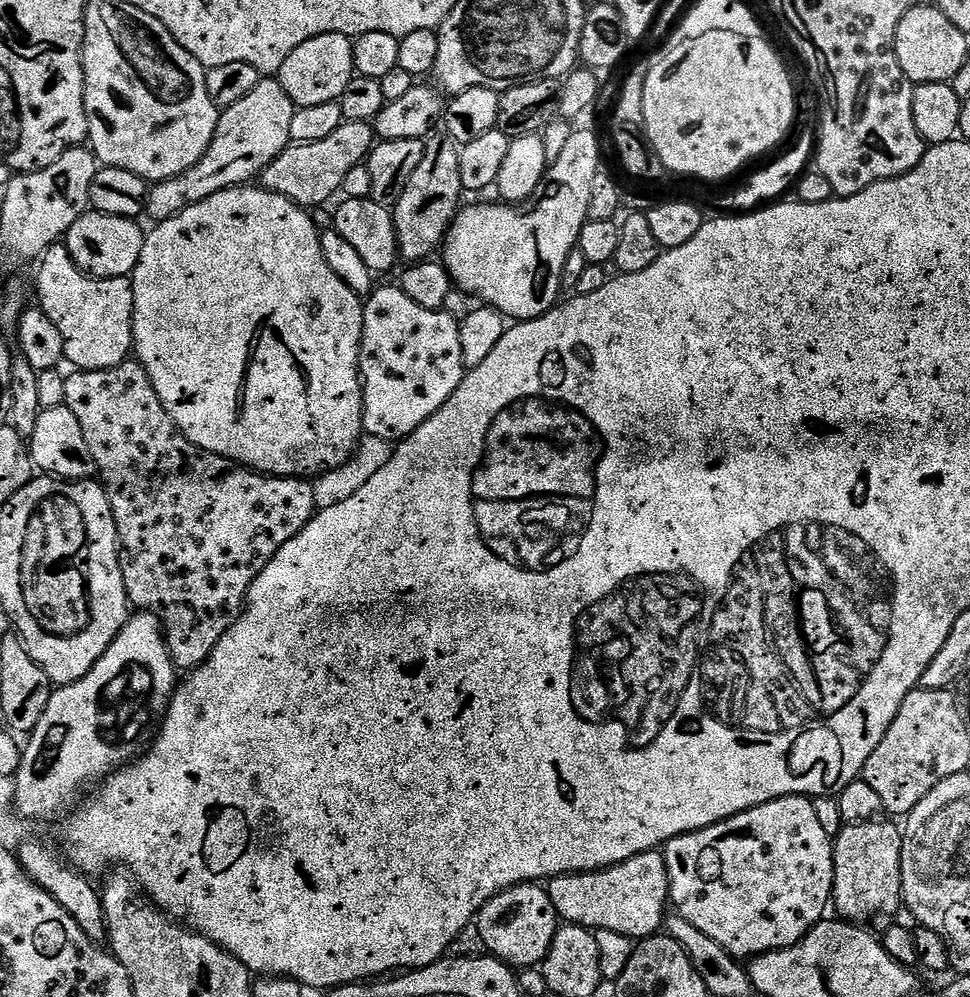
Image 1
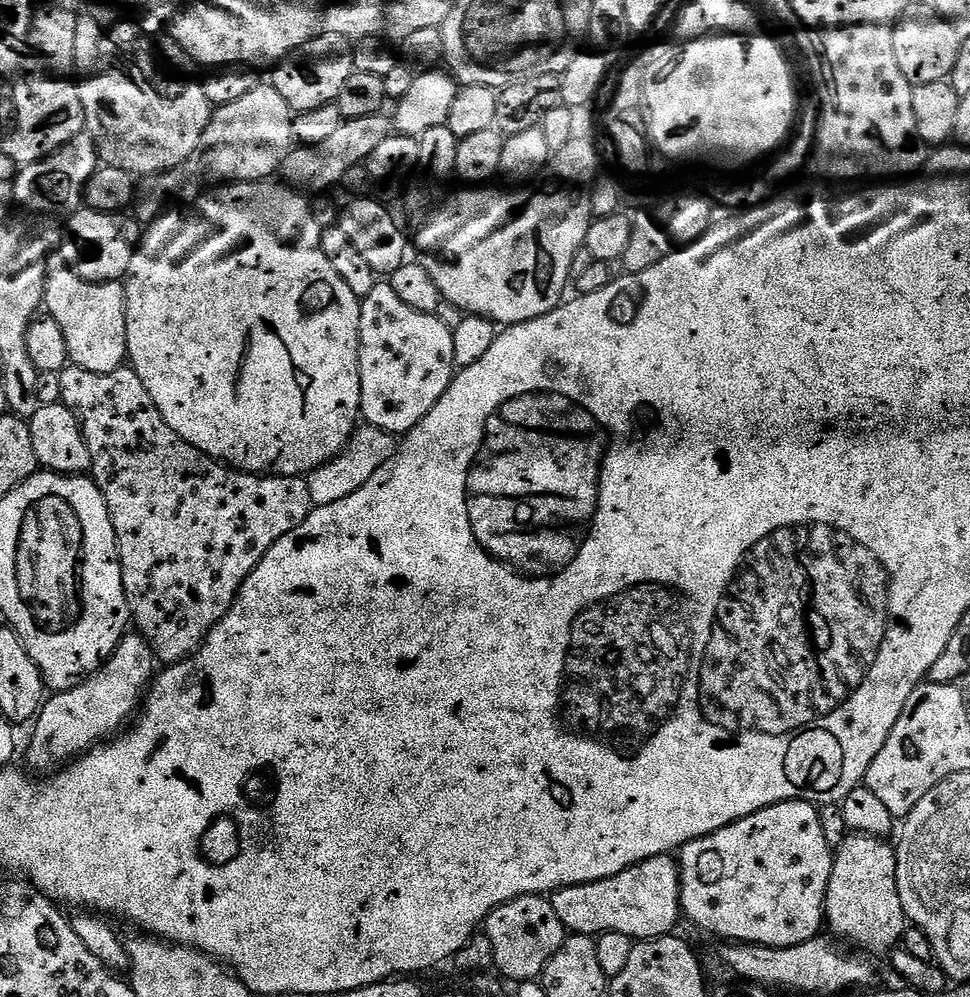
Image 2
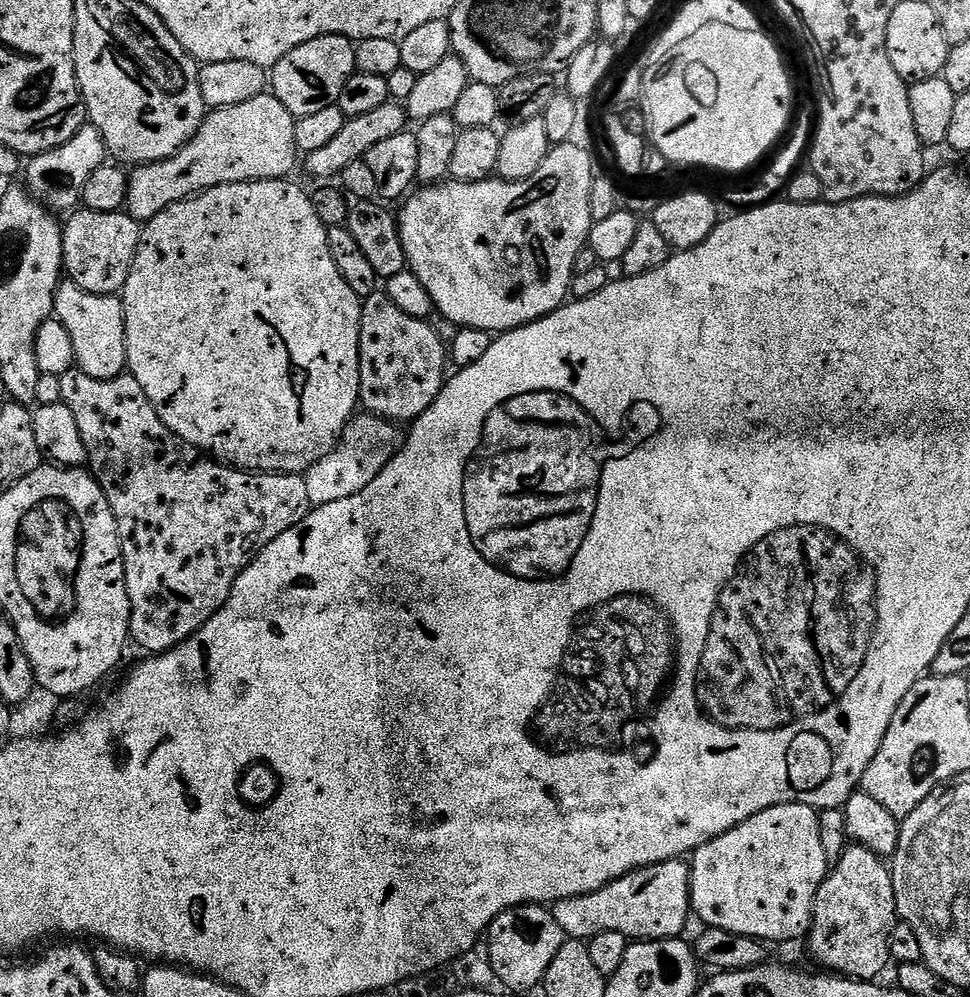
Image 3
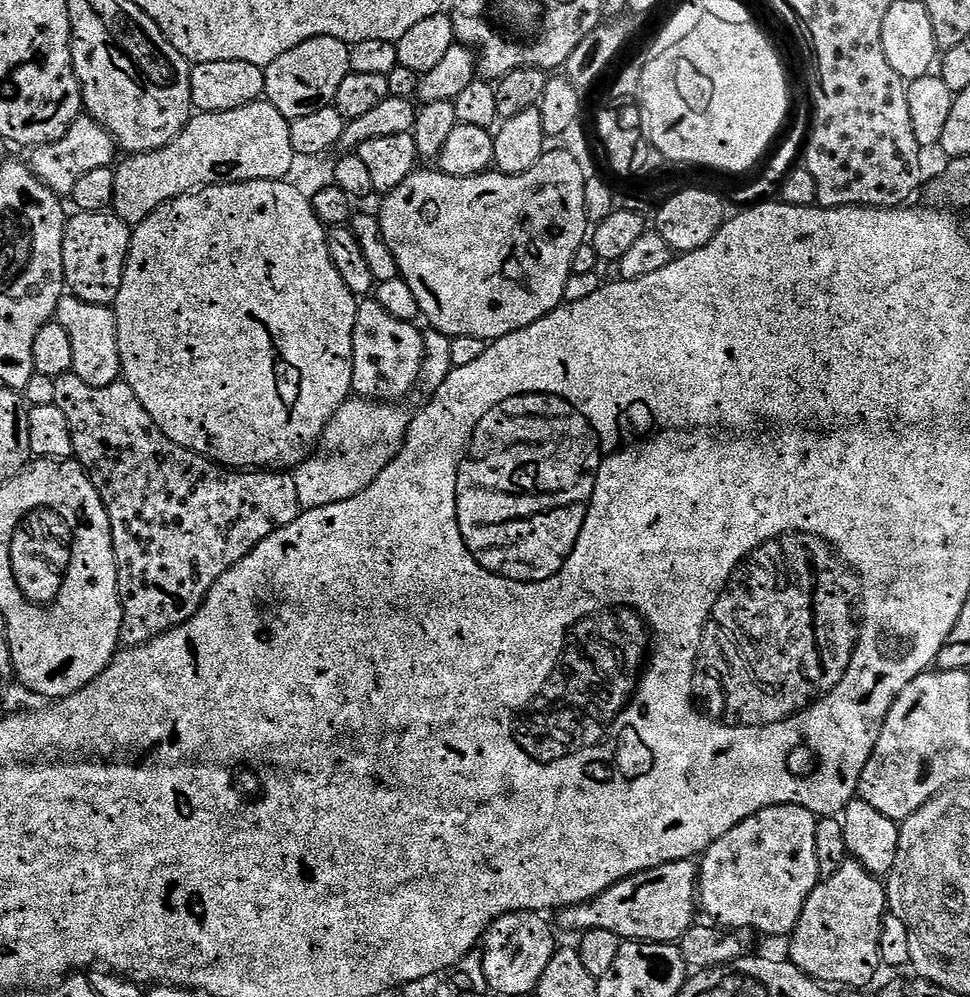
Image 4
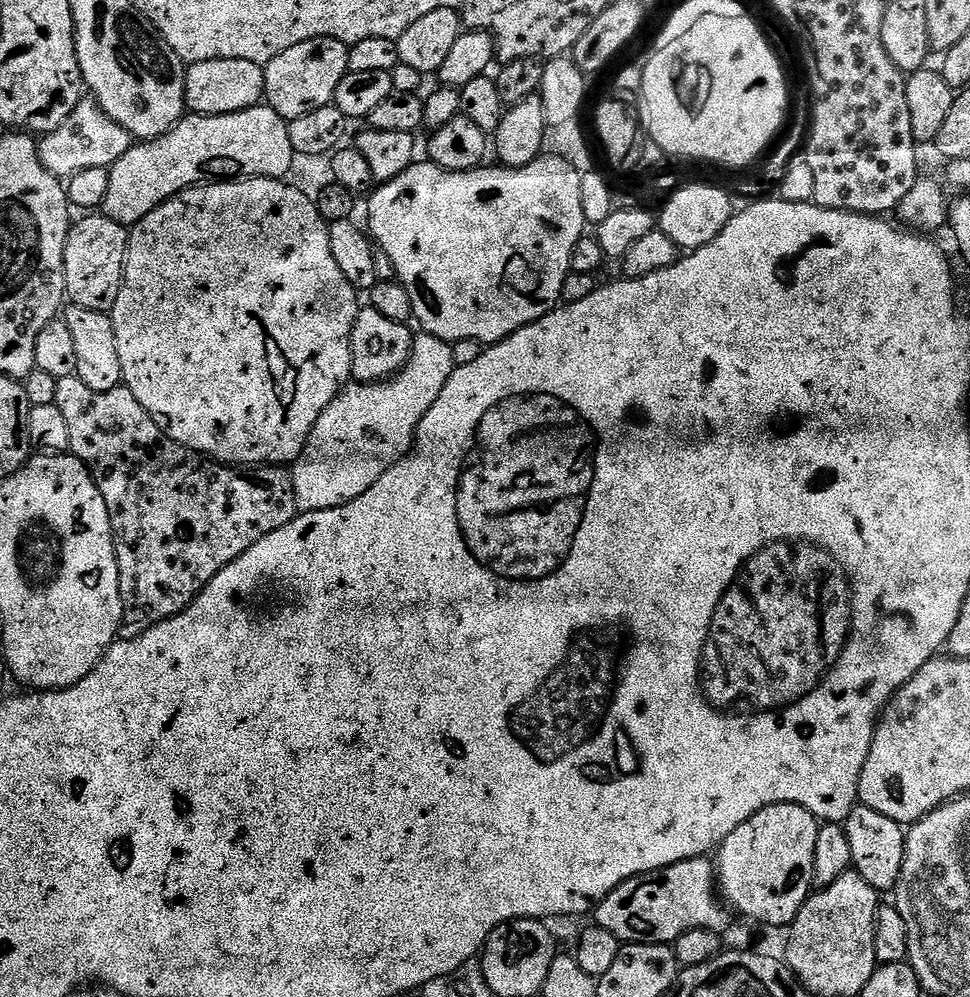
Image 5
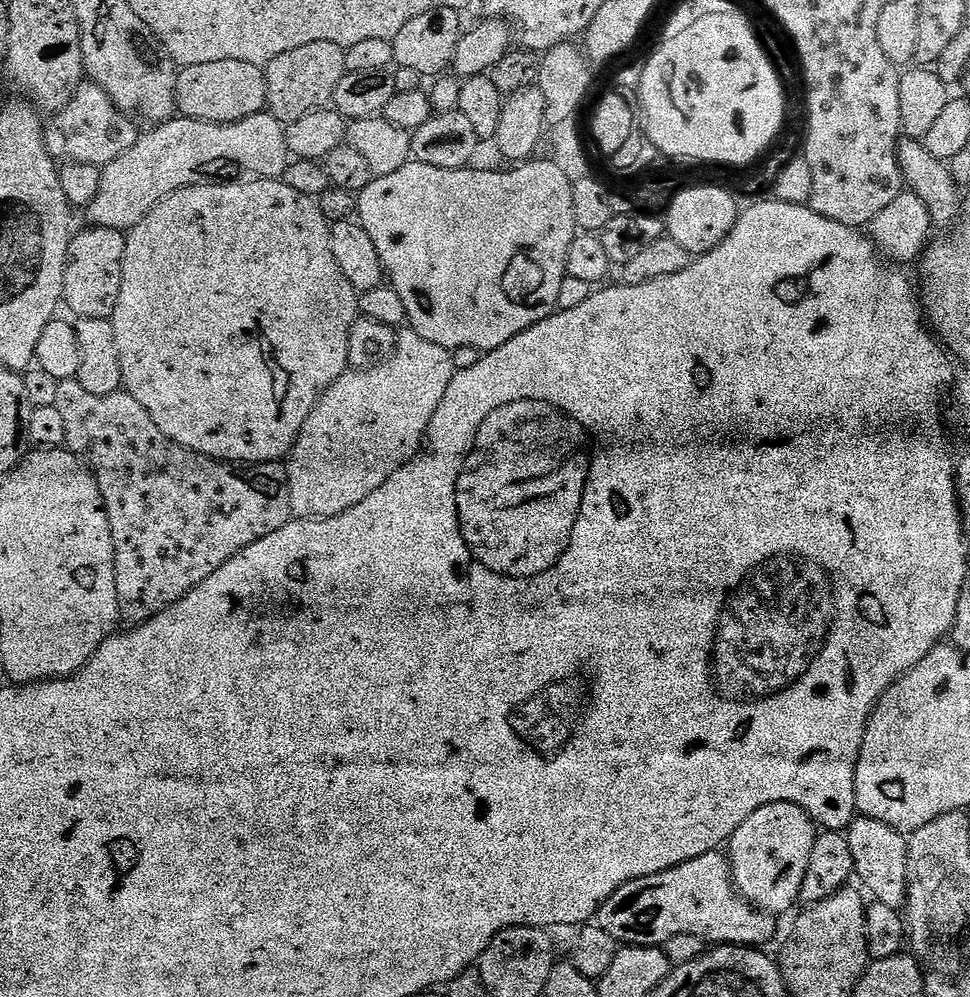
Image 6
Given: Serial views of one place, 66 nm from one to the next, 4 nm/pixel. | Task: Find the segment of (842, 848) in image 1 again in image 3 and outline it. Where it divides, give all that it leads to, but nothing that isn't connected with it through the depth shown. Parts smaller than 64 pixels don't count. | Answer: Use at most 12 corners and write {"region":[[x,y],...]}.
{"region":[[849,846],[812,904],[821,969],[875,981],[897,923],[891,867]]}

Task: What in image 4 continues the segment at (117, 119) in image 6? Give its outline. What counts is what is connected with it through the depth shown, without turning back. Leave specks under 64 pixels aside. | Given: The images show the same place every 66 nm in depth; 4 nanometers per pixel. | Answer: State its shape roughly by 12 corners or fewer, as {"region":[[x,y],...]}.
{"region":[[82,114],[61,140],[31,153],[51,192],[71,194],[82,174],[109,167],[118,145]]}

